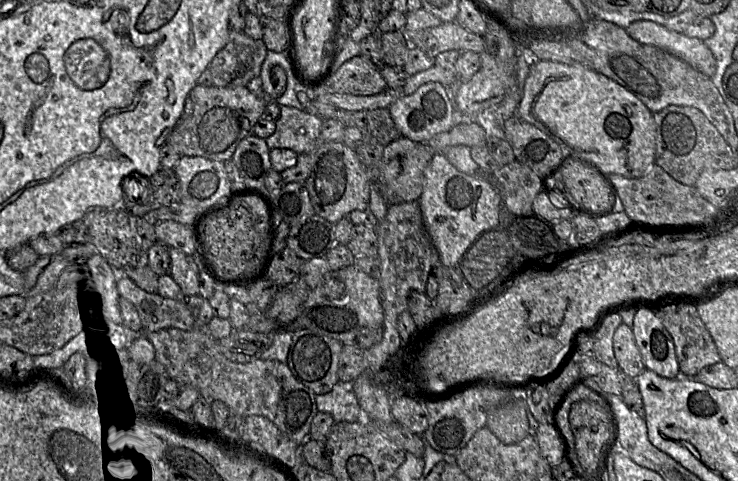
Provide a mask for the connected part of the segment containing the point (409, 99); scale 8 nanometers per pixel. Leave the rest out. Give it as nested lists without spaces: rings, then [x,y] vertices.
[[[439,82],[421,85],[413,94],[397,99],[388,110],[401,136],[417,143],[426,143],[434,136],[447,132],[455,126],[449,90]]]

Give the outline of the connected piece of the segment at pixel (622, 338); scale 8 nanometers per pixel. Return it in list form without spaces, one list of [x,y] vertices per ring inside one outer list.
[[[622,323],[613,335],[613,351],[618,368],[628,377],[636,378],[645,368],[632,328]]]

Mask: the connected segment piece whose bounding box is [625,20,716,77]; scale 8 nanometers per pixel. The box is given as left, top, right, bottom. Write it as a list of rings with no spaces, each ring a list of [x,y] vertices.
[[[646,20],[632,22],[625,30],[635,41],[663,49],[708,77],[715,73],[715,58],[703,40],[668,30],[663,25]]]

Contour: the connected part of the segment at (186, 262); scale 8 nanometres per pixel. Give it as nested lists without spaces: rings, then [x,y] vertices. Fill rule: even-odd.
[[[170,248],[169,275],[186,298],[199,295],[200,268],[193,256],[186,255],[176,248]]]

